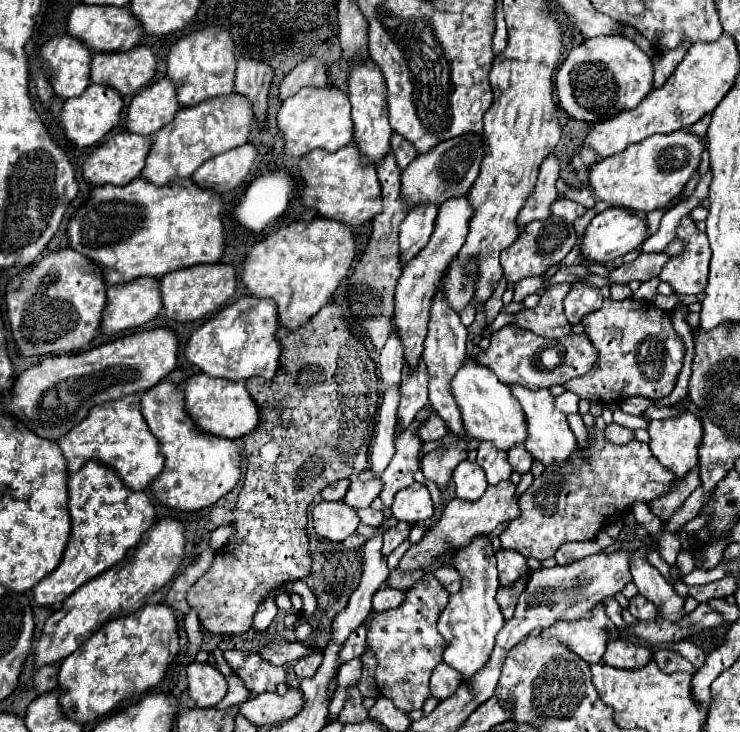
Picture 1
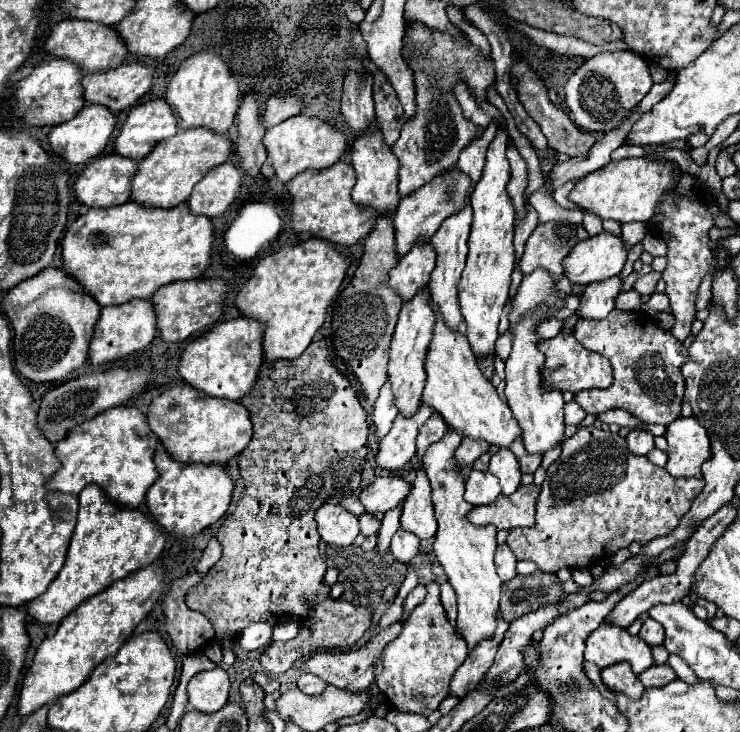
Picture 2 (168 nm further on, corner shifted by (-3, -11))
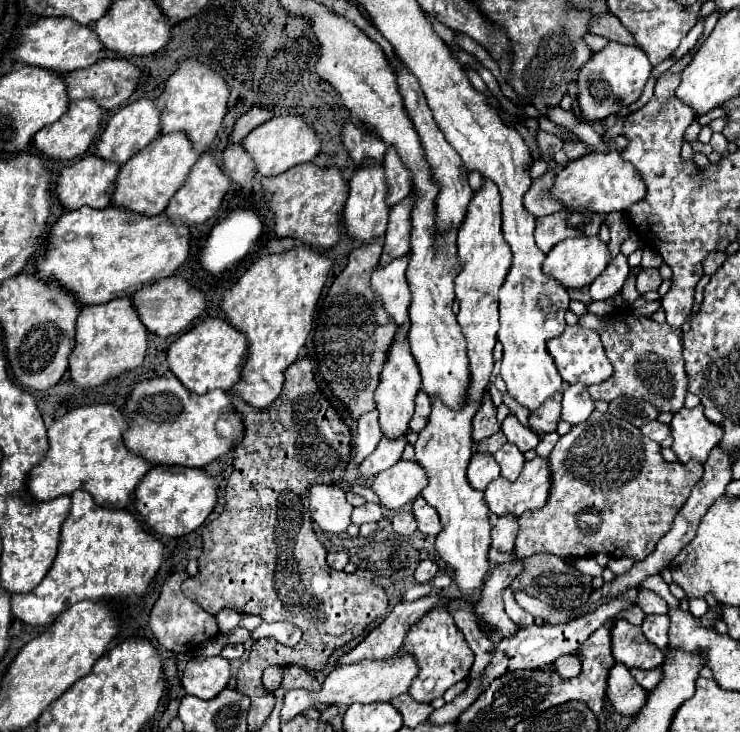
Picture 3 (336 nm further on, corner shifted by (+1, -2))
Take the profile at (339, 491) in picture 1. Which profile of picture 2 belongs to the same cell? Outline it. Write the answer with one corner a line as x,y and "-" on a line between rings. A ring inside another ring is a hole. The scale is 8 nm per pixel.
352,495
352,497
344,497
342,501
340,501
340,505
344,507
344,509
348,509
350,513
354,513
354,515
362,515
364,513
364,507
362,507
362,503

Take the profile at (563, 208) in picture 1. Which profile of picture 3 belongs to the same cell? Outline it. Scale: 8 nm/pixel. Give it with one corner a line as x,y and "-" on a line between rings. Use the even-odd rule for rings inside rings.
548,172
546,176
542,176
540,180
536,180
532,184
532,188
526,192
524,196
524,208
534,214
536,218
540,216
548,216
548,214
554,214
558,210
562,210
564,206
550,198
550,186
552,186
552,180
554,180
554,172

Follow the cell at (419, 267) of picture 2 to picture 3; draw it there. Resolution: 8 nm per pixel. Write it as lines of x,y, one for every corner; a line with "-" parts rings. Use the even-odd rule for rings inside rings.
408,256
396,258
388,266
378,266
372,272
372,290
380,296
384,310
394,320
396,328
408,330
408,306
410,306
410,290
406,282
406,266

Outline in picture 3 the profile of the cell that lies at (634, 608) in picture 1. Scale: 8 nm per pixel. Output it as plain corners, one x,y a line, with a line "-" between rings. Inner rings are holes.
668,614
664,616
646,616
644,624
642,624
644,636
656,644
660,650
664,650
668,646

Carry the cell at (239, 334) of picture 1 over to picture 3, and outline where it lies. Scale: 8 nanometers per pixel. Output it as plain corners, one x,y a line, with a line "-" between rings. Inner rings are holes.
204,320
186,334
182,334
176,342
172,342
168,350
168,366
172,374
190,390
196,394
206,394
214,388
220,388
224,392
230,392
232,386
240,382
240,372
246,364
248,346
246,346
244,334
240,334
236,328
232,328
226,320

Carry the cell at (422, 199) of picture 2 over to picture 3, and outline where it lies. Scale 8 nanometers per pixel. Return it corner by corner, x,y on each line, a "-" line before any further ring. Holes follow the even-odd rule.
408,196
404,198
400,204
392,206
390,210
390,222
388,222
388,230
386,230
386,242
384,242
384,250
380,256
380,264
386,266
388,262
392,262
394,258
406,256
410,252
410,210
412,210
414,198

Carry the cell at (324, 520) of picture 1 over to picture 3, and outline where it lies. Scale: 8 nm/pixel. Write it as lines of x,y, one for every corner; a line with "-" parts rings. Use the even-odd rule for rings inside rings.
314,484
310,488
310,516
324,532
344,532
350,526
352,506
346,500
346,492
332,484

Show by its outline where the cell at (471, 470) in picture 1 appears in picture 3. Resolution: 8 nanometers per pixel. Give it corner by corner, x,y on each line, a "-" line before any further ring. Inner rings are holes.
474,454
468,464
468,482
476,490
486,490
486,486
500,476
500,466
492,454

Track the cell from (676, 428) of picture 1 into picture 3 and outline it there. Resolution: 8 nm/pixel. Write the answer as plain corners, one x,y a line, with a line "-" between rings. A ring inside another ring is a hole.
702,404
696,408
682,408
672,418
672,438
680,462
706,462
710,450
720,442
722,430
708,418
704,418

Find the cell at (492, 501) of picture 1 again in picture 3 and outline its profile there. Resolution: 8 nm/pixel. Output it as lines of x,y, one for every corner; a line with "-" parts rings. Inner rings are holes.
536,456
524,464
524,470
516,482
508,482
506,478
498,476
484,490
484,496
496,516
502,516
506,512
520,516
526,510
542,508
546,504
550,480
552,474
548,468
548,458

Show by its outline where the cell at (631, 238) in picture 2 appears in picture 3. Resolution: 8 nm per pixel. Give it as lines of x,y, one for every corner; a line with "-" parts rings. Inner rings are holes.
618,254
614,260
610,260
604,274
600,274
600,278
596,278
592,282
592,286
590,286
592,300
608,300
610,296
618,294
622,284
626,282
628,274
630,274
630,266
626,262
626,256

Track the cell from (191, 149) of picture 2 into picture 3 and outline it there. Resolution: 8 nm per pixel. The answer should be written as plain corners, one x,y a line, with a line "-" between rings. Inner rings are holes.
166,134
152,140
140,154
134,154
118,172
116,188
112,192
110,204
116,208
126,208
132,214
142,216
158,216
168,206
170,198
176,194
176,190
186,180
188,170
192,164
200,158
196,150
192,150
192,144
184,134

